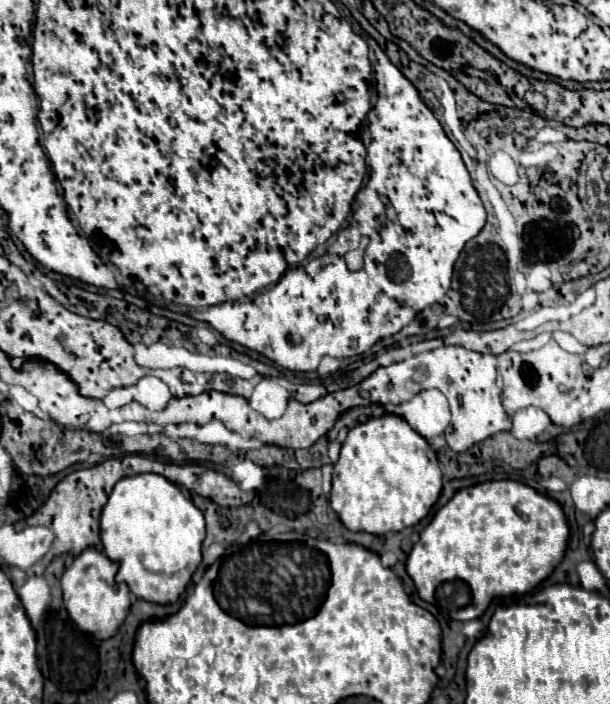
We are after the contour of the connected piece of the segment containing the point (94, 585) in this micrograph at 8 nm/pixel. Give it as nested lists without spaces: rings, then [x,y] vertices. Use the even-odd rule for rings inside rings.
[[[84,549],[78,557],[74,557],[72,565],[62,575],[64,605],[68,615],[78,625],[78,629],[92,633],[96,639],[112,637],[128,615],[130,591],[126,583],[116,583],[116,571],[118,563],[108,559],[102,551]]]

